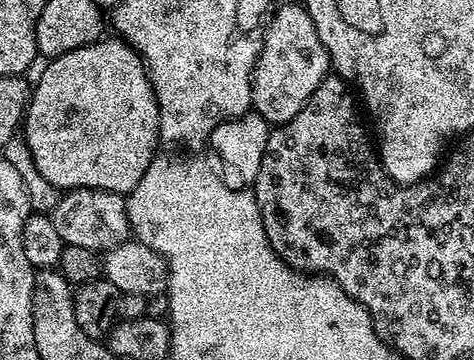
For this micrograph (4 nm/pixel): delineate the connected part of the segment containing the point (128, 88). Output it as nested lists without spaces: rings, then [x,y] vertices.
[[[118,36],[109,37],[50,58],[41,79],[33,85],[25,116],[25,144],[40,178],[58,191],[100,189],[129,194],[141,183],[141,175],[145,175],[149,163],[157,155],[155,148],[161,145],[159,108],[143,58]]]

